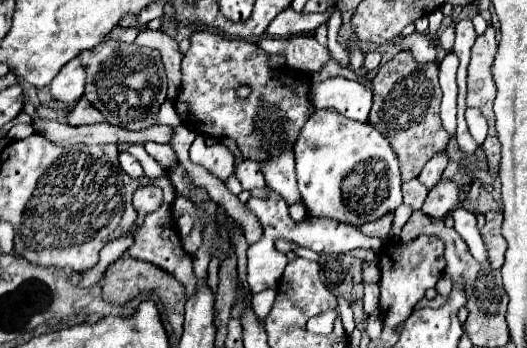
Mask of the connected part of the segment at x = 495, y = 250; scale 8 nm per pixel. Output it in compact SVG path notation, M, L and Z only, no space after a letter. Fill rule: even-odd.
M491 210L491 212L485 214L485 218L487 218L487 222L481 228L481 238L487 246L487 258L489 258L493 268L501 268L503 266L503 254L505 254L505 248L507 248L503 236L501 236L503 216L501 216L501 212Z

